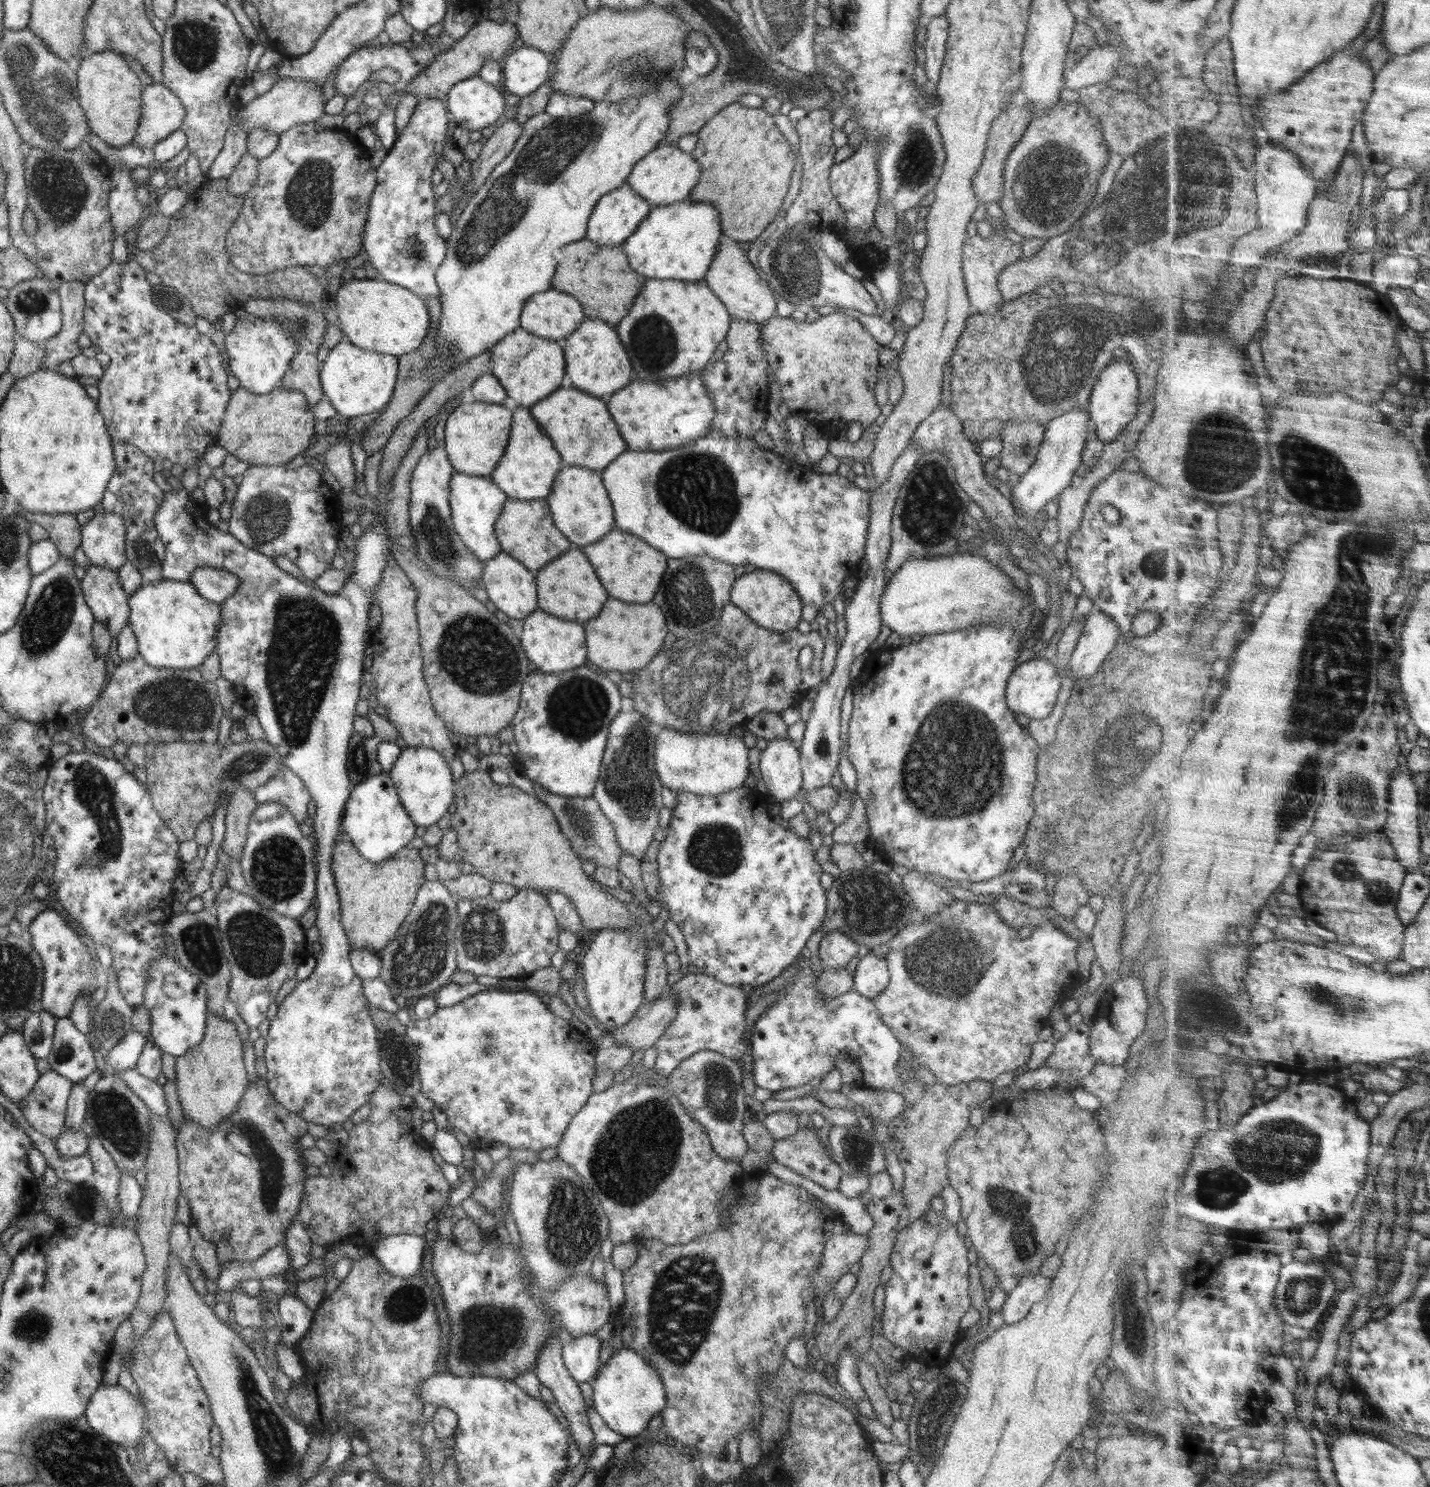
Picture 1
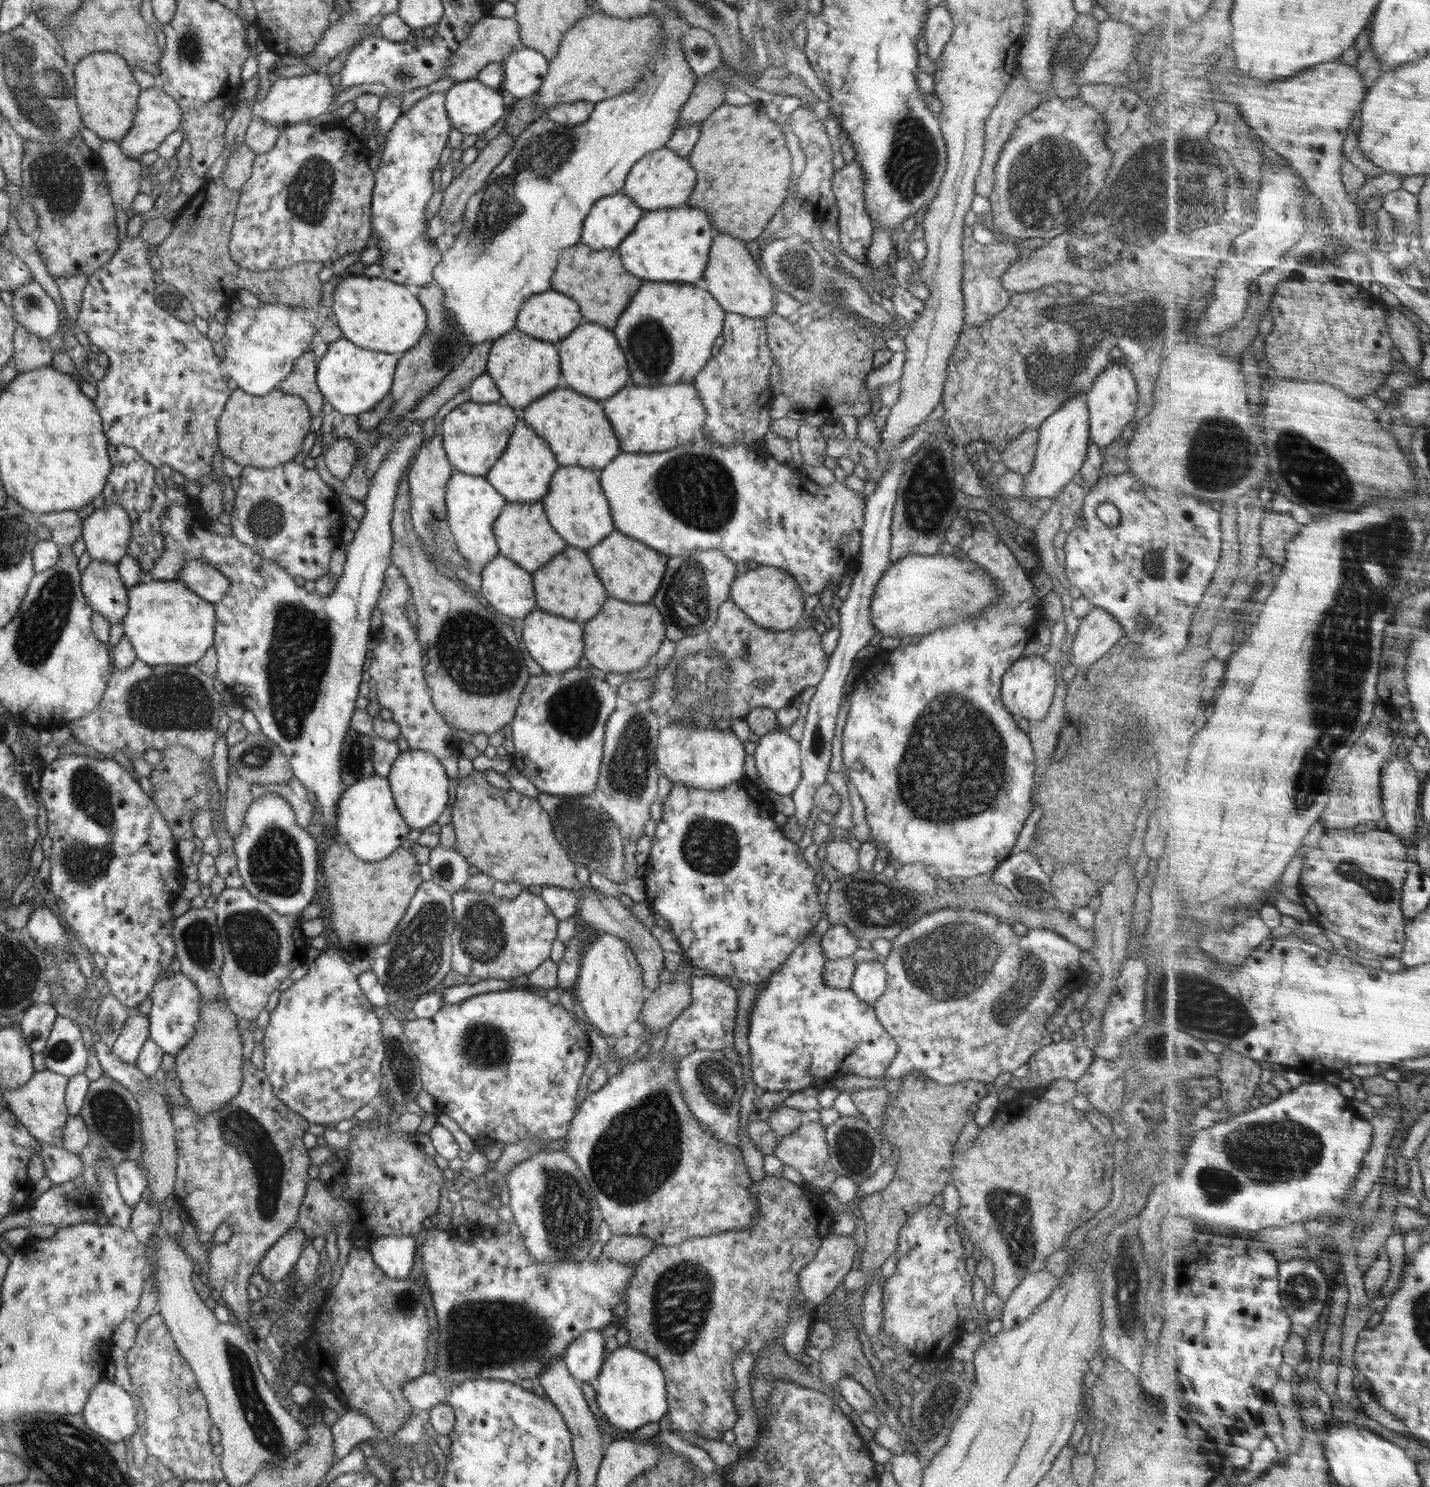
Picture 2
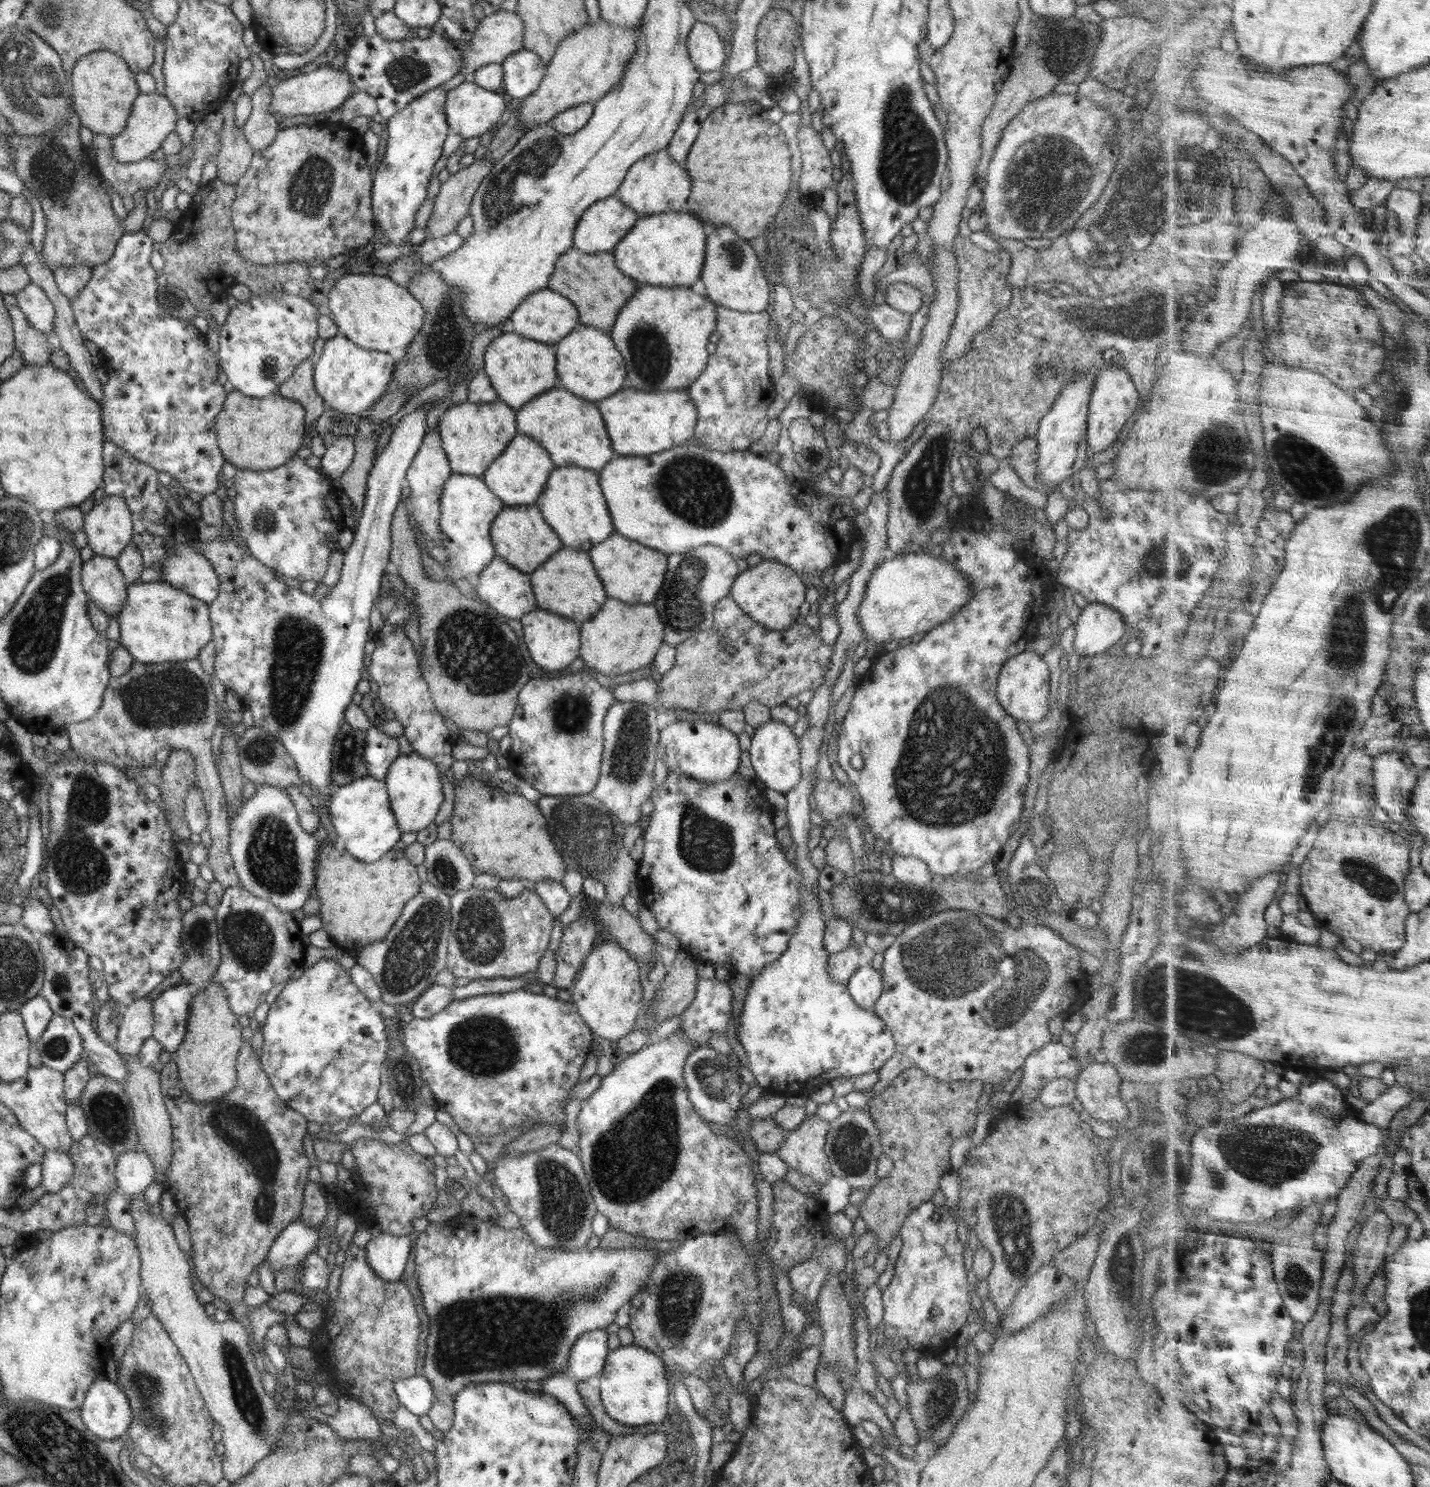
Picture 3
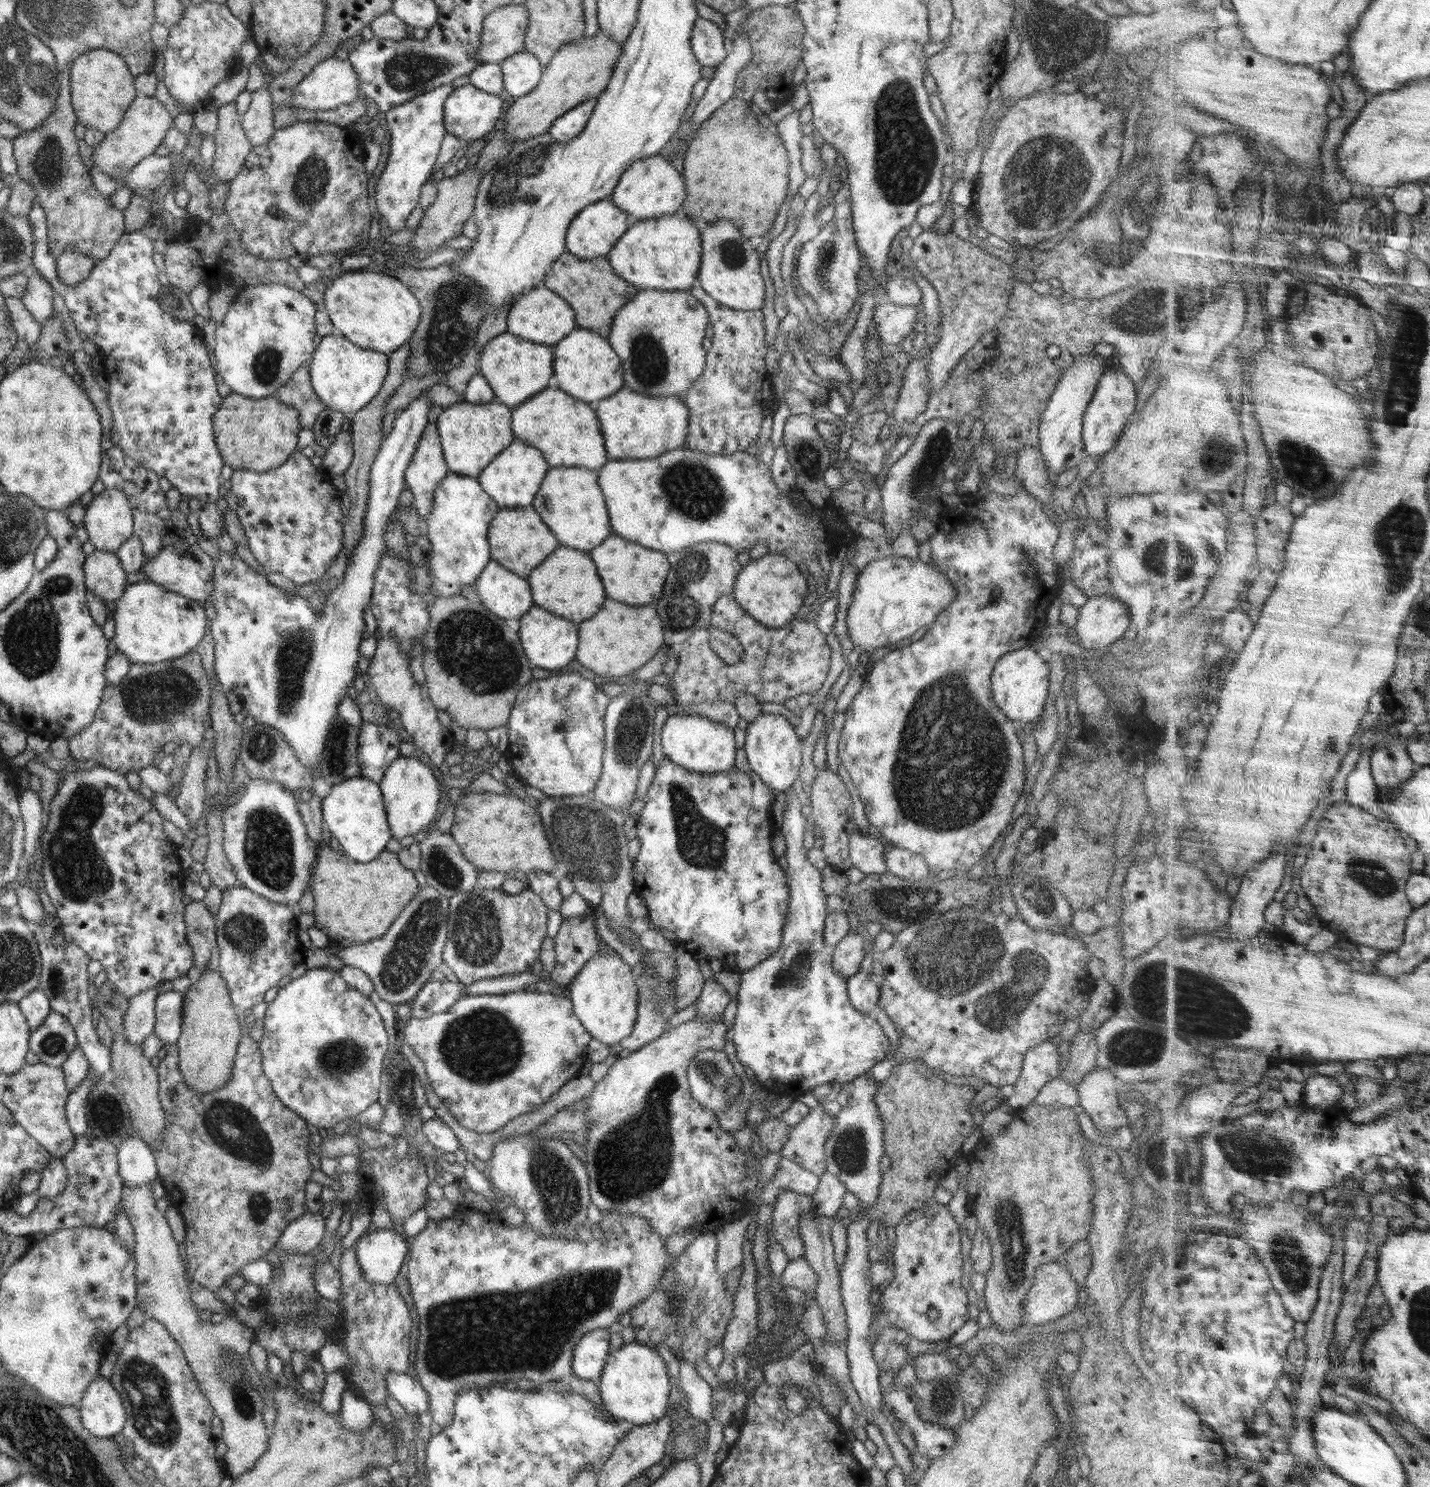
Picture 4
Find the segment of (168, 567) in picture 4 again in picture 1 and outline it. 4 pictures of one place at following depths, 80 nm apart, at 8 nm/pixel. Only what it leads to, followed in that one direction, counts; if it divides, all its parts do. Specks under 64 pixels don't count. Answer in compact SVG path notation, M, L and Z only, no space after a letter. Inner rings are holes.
M200 567L191 572L189 581L202 598L218 603L224 602L240 587L240 579L231 572L217 567Z

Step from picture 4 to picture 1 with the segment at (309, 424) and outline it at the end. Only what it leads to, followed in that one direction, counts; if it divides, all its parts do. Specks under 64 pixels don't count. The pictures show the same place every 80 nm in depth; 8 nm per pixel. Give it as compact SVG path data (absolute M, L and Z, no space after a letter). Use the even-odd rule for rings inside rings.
M248 298L244 308L252 316L260 318L272 317L278 321L284 328L284 332L288 332L292 336L292 340L296 342L296 354L290 361L290 366L282 379L283 388L286 390L299 390L308 400L308 405L313 408L316 403L320 403L321 398L324 396L320 384L320 362L316 353L318 353L319 346L324 344L324 334L328 328L327 321L333 322L333 319L325 315L325 311L314 310L313 304L298 303L291 299L260 299ZM312 306L312 308L310 308ZM325 318L325 319L324 319Z

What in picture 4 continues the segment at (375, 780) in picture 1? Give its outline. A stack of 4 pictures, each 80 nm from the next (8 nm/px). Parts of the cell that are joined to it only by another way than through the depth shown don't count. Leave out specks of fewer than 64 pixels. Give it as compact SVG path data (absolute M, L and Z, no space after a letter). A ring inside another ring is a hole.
M354 777L332 786L332 792L321 800L324 827L356 862L367 863L374 860L393 838L383 799L380 784L363 777Z

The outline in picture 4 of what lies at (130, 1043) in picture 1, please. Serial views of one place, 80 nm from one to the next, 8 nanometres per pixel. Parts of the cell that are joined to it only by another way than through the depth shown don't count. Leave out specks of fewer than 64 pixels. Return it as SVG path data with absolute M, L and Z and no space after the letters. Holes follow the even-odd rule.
M156 987L133 996L124 1017L124 1036L133 1045L141 1045L155 1030Z

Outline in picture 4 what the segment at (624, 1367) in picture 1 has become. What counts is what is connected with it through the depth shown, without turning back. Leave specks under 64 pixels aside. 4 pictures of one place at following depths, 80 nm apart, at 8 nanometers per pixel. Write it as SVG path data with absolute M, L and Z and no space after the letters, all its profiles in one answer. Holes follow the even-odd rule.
M623 1343L619 1348L612 1348L606 1358L606 1365L598 1382L603 1405L612 1417L631 1422L633 1425L650 1424L662 1418L668 1410L670 1402L670 1376L664 1359L660 1353L648 1345L637 1343Z

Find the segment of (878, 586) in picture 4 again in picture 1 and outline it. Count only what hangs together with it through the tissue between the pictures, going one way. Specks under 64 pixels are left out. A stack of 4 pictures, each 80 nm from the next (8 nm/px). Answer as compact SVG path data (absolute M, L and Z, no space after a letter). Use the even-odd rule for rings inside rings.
M970 552L954 554L942 558L930 558L930 560L906 561L894 573L891 581L885 583L880 597L880 616L883 625L888 626L892 632L900 637L912 636L914 634L928 635L936 633L947 633L957 631L972 625L983 625L986 623L1013 623L1021 613L1022 609L1031 612L1031 622L1040 622L1038 609L1035 607L1031 594L1023 592L1013 580L994 566L988 559Z

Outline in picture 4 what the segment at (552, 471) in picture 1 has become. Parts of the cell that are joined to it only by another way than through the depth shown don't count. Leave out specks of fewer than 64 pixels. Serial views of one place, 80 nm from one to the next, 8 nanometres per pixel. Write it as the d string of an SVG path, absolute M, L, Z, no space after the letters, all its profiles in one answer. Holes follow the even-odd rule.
M515 438L500 454L497 454L488 466L476 476L480 486L500 508L514 509L532 504L546 471L550 468L541 452Z

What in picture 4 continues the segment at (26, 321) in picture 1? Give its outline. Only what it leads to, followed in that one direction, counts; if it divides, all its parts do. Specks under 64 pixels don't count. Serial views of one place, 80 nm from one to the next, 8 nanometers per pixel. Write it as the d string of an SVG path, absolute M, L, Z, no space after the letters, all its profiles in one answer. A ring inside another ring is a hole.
M29 272L27 288L20 300L24 308L34 315L40 326L54 314L52 292L48 282L42 280L38 274Z

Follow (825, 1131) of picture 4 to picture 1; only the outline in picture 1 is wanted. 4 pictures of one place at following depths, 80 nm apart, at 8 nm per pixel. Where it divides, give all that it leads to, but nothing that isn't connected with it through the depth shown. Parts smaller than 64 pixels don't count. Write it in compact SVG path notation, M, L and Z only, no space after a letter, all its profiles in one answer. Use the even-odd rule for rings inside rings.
M798 1129L792 1136L776 1139L770 1154L822 1188L836 1190L844 1172L826 1152L817 1130Z

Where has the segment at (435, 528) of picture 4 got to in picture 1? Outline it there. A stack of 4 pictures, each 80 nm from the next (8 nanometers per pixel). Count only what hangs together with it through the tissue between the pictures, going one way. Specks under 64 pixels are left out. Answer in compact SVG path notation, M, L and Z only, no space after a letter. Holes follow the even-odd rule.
M455 471L449 484L449 503L451 508L451 519L456 532L471 551L480 560L487 561L499 553L500 542L495 535L495 522L502 512L504 503L509 499L503 490L488 477L462 474Z

